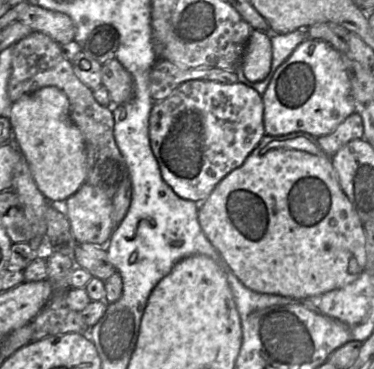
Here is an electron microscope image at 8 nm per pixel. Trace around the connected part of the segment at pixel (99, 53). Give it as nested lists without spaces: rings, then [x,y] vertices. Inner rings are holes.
[[[107,24],[96,27],[81,44],[82,50],[101,65],[115,58],[118,45],[118,31]]]

